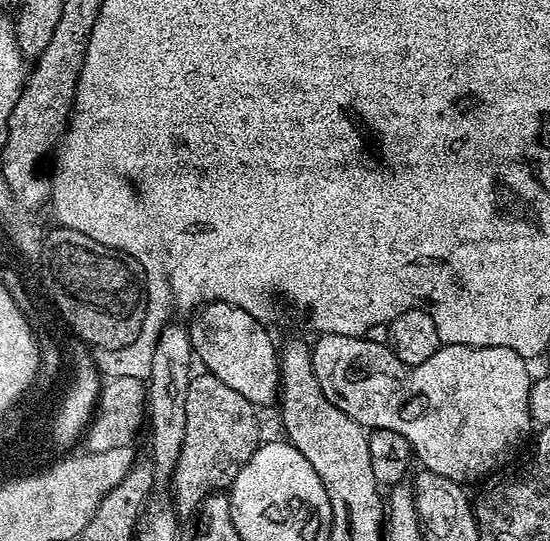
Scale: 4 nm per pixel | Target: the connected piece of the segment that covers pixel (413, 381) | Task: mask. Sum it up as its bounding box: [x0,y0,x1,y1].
[310,335,532,485]

